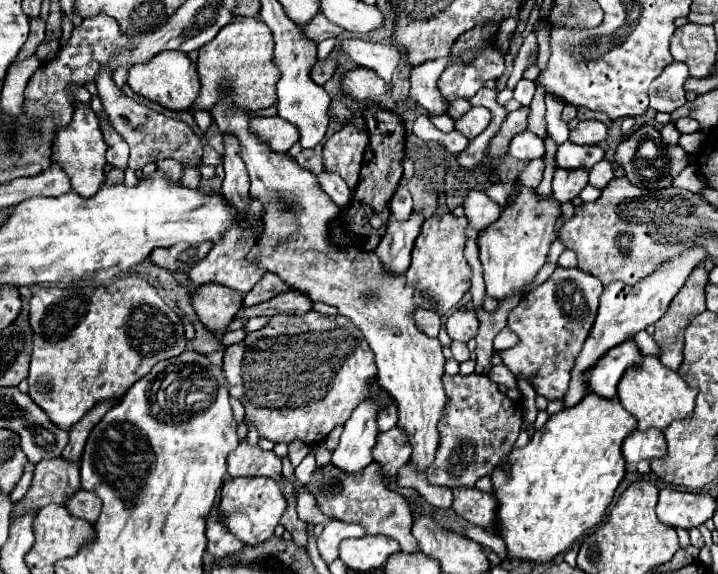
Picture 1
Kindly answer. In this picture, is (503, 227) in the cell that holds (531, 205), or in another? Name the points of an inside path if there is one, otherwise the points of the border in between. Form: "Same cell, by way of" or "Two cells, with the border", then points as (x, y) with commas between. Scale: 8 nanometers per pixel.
Same cell, by way of (515, 226)

